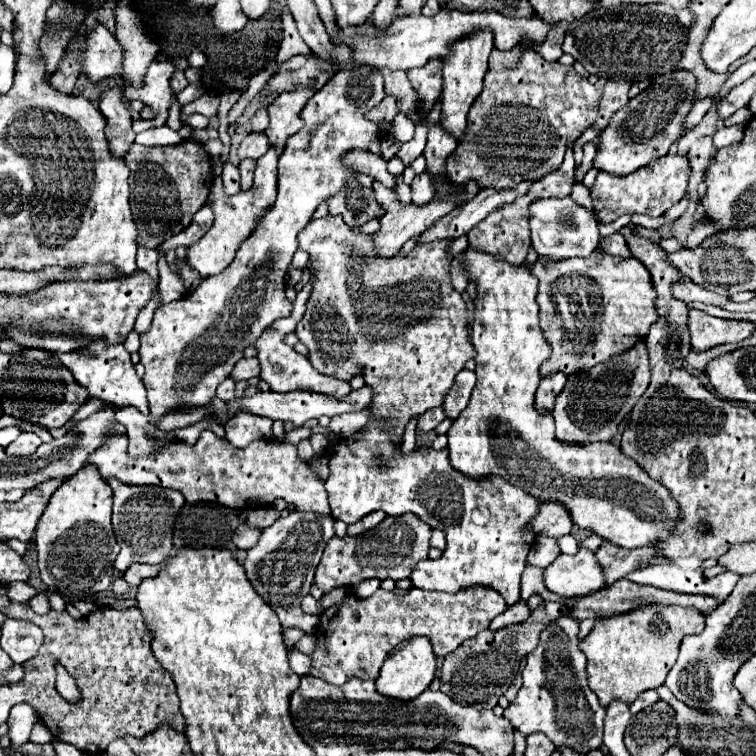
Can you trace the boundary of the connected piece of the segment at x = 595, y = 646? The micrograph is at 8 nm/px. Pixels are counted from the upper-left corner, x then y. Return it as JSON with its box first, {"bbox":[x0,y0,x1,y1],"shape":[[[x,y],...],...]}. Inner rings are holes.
{"bbox":[578,606,704,706],"shape":[[[644,606],[626,616],[614,616],[598,620],[592,632],[580,640],[578,648],[586,654],[588,686],[598,696],[600,706],[608,706],[612,700],[632,704],[640,692],[658,688],[664,684],[666,674],[678,658],[678,648],[684,636],[704,630],[704,616],[692,608],[664,608]]]}

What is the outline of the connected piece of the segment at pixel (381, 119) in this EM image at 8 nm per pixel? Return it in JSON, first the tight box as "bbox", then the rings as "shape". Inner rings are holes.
{"bbox":[364,96,400,138],"shape":[[[386,96],[376,108],[366,112],[364,118],[368,118],[370,122],[374,122],[380,128],[380,138],[388,138],[392,122],[394,122],[398,112],[400,112],[398,110],[398,98],[396,96]]]}

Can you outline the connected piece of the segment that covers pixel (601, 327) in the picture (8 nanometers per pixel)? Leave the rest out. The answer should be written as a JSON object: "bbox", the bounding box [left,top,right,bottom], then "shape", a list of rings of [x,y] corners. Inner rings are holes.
{"bbox":[530,252,660,378],"shape":[[[592,252],[586,258],[572,258],[560,264],[540,264],[538,260],[530,268],[534,276],[540,280],[538,306],[542,310],[542,334],[552,348],[550,358],[540,368],[542,378],[552,376],[556,372],[564,372],[566,376],[570,376],[582,368],[592,368],[598,362],[608,362],[610,358],[630,350],[638,340],[644,340],[650,326],[660,320],[660,312],[656,308],[656,290],[652,284],[652,276],[644,268],[644,264],[640,264],[634,258],[616,264],[616,260],[612,260],[612,256],[608,256],[606,252],[602,252],[602,262],[596,262],[596,258],[598,254]],[[566,318],[576,318],[576,328],[566,326]]]}

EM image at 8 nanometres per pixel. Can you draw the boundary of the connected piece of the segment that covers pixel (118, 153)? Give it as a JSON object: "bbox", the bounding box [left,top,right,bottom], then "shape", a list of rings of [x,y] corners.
{"bbox":[100,88,134,158],"shape":[[[112,88],[102,96],[100,112],[106,118],[106,140],[110,144],[110,152],[116,158],[124,158],[134,144],[132,116],[128,106],[122,102],[122,90]]]}

